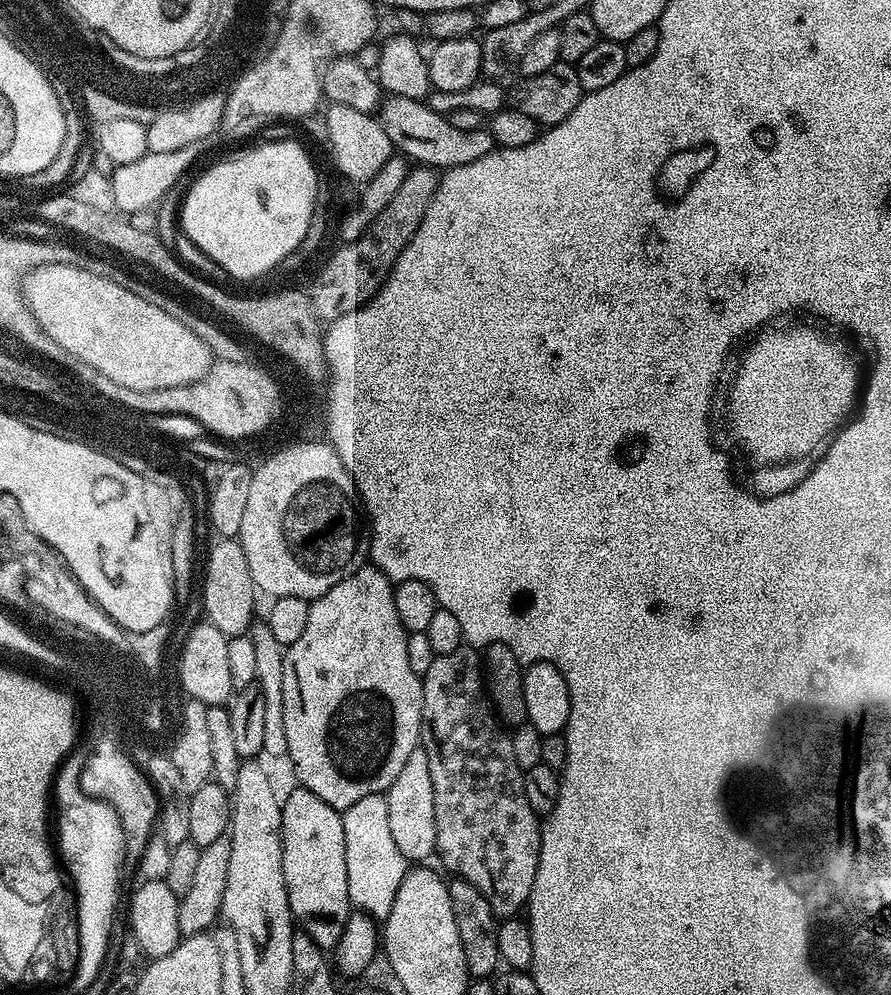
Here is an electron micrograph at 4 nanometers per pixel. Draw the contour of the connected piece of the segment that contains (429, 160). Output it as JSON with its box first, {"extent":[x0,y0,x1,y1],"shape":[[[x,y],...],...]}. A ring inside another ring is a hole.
{"extent":[380,96,496,170],"shape":[[[401,96],[387,97],[380,108],[380,121],[393,147],[401,155],[437,170],[477,161],[496,148],[492,133],[485,127],[472,131],[456,128],[447,115],[430,110],[425,101],[421,100]]]}

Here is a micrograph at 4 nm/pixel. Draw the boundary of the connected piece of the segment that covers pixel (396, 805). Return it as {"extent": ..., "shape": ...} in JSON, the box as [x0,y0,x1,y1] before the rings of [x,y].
{"extent":[386,746,436,862],"shape":[[[417,746],[414,754],[406,758],[398,778],[388,787],[386,810],[390,817],[390,834],[398,850],[409,862],[424,862],[428,855],[436,852],[436,819],[434,818],[434,778],[430,770],[428,755]]]}

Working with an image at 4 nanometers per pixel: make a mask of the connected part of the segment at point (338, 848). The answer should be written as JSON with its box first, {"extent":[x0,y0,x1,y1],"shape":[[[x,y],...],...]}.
{"extent":[280,786,350,949],"shape":[[[296,786],[287,797],[283,797],[280,805],[282,814],[282,874],[288,895],[288,905],[293,917],[304,923],[302,932],[308,935],[319,948],[335,949],[342,938],[344,924],[350,915],[348,899],[348,875],[346,874],[346,834],[344,833],[344,817],[337,809],[332,808],[318,794]]]}

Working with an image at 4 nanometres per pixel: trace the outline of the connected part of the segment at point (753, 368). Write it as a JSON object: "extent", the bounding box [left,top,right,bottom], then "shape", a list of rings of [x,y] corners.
{"extent":[728,324,860,468],"shape":[[[808,324],[772,328],[756,336],[740,356],[732,389],[728,392],[728,424],[744,452],[756,464],[776,468],[812,456],[828,440],[828,435],[847,418],[856,404],[860,372],[852,356],[832,336]]]}

